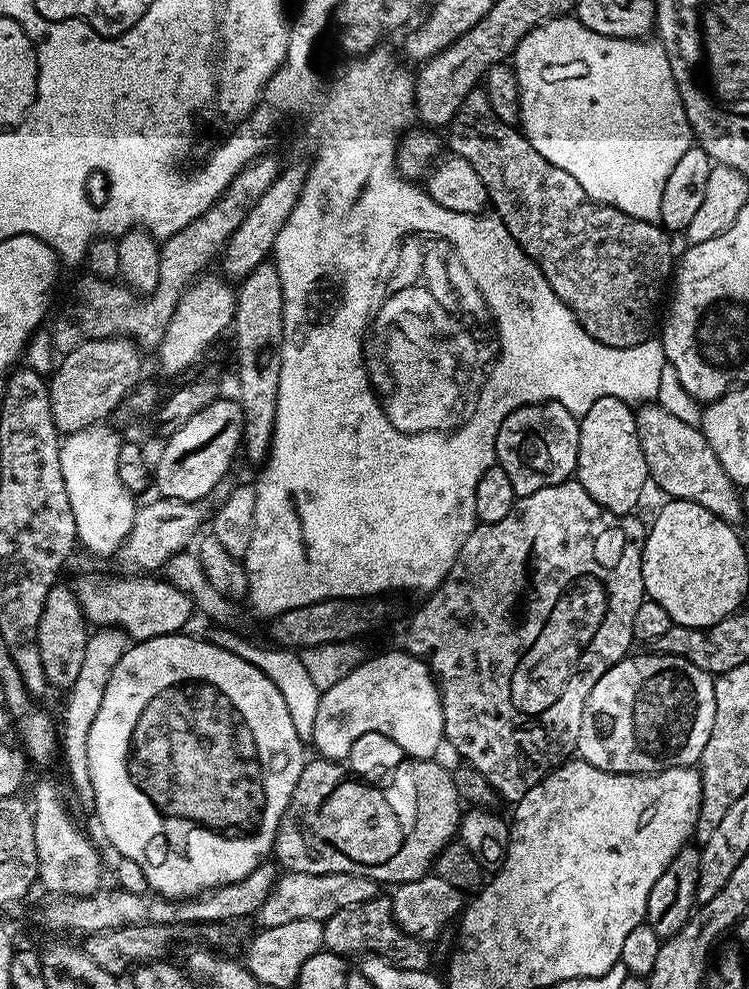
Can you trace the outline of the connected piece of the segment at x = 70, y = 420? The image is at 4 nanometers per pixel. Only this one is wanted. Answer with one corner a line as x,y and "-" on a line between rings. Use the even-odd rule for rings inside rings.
117,336
114,340
91,340
82,346
78,346
73,352
67,353
57,363
55,372
48,380
48,393
50,394
50,414
54,414
54,426
61,434
77,432
83,428
89,428
92,424
107,421
108,415
119,404
127,401
133,388
141,383
140,376
141,349
133,344
126,336

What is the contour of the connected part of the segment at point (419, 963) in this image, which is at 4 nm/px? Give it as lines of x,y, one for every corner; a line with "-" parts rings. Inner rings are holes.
378,894
372,900
358,902
358,906
350,906
346,910
338,910
324,925
324,948
337,952
339,956
351,958
355,952
359,954
375,954
386,958
391,964
406,970
425,971
428,964
428,948
419,936
408,936
398,926
392,913
392,902
387,895

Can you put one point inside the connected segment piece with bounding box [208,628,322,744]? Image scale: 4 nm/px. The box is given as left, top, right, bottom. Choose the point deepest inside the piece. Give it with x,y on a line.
284,667

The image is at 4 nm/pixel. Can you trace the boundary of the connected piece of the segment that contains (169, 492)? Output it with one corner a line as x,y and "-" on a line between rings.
217,398
210,402
186,426
167,437
160,461
154,464
154,488
166,500
203,501
203,496
212,496
217,484
221,483
232,458
242,446
244,415
235,399

